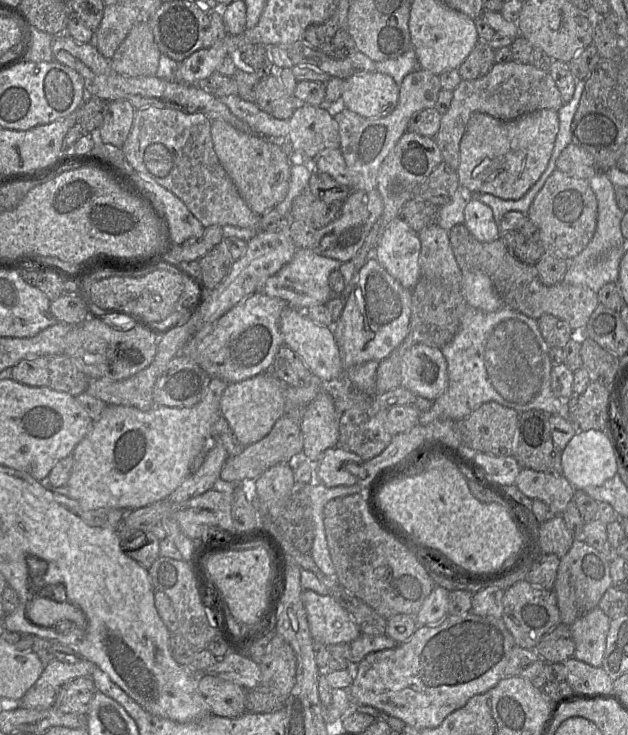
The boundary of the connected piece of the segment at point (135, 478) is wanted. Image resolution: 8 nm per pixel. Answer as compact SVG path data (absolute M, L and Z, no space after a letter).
M212 378L203 399L189 408L173 408L166 406L155 406L149 411L141 411L137 408L123 405L108 405L97 420L94 420L87 435L74 448L73 468L66 484L68 497L79 502L83 508L101 509L114 508L124 511L136 510L155 502L161 501L174 492L182 482L190 475L190 465L194 458L202 451L207 451L210 446L210 428L217 422L220 415L220 400L228 384L219 378Z

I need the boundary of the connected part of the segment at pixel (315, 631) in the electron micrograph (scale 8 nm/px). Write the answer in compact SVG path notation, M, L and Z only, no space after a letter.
M303 590L301 599L314 642L320 642L324 645L336 645L352 642L361 635L349 612L331 595L322 596L311 590Z

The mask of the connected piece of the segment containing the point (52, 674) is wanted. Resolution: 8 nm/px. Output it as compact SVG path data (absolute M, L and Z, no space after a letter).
M53 658L44 665L44 670L35 684L14 705L28 709L47 709L54 706L60 688L68 681L77 677L90 677L94 663L81 659L69 663Z

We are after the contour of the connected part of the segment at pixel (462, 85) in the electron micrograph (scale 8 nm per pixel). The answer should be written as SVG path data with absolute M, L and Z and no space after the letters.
M515 60L495 63L489 72L480 78L462 79L452 93L450 107L442 115L440 128L434 140L443 161L456 172L459 166L460 141L470 117L475 112L488 114L501 121L511 121L541 109L557 111L564 104L549 71L540 70L531 63L523 64Z

